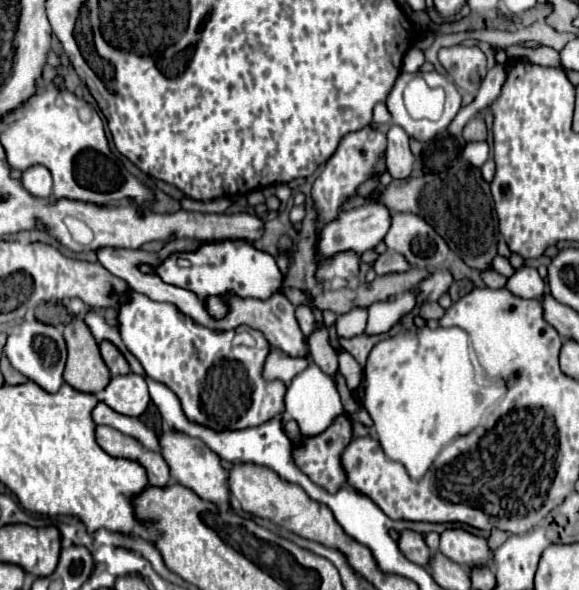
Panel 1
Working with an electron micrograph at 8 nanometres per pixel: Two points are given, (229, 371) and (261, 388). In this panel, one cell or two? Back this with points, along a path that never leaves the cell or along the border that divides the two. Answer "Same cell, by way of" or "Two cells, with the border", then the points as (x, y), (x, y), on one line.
Same cell, by way of (252, 381)

